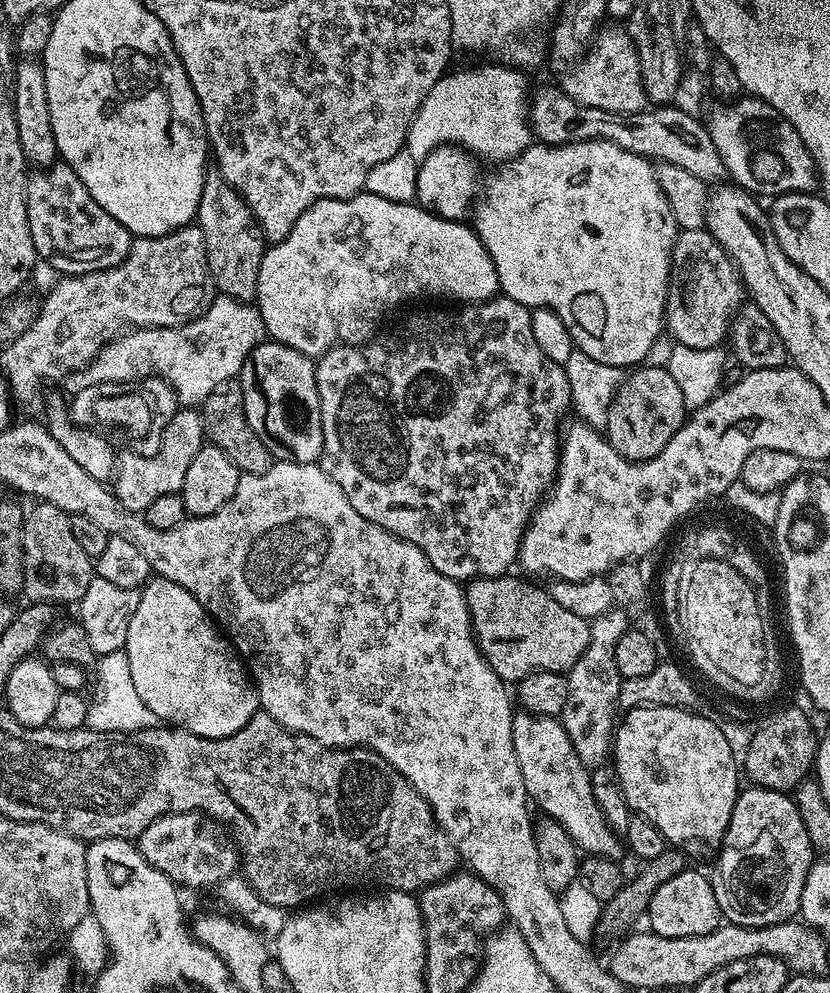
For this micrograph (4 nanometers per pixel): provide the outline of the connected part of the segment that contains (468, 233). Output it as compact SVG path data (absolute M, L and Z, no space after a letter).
M365 190L359 196L352 196L348 200L319 200L302 213L298 222L294 222L290 234L286 234L282 242L272 244L265 251L262 266L258 270L258 290L254 303L262 314L264 331L271 339L277 340L280 344L289 344L294 350L307 356L319 358L331 348L342 344L359 346L365 343L373 335L371 332L375 330L376 323L391 308L396 308L407 300L420 300L423 296L441 296L444 300L456 300L452 302L459 302L461 305L478 304L481 300L491 300L499 292L500 279L494 262L484 243L477 238L475 231L467 223L442 218L416 202L410 204L390 202L390 198L378 198L378 194L370 194Z

